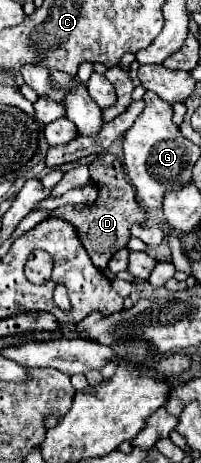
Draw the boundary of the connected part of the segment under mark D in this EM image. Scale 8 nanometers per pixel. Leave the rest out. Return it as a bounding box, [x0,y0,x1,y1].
[52,154,148,270]

